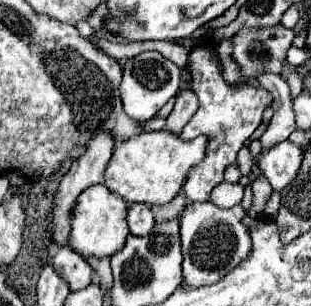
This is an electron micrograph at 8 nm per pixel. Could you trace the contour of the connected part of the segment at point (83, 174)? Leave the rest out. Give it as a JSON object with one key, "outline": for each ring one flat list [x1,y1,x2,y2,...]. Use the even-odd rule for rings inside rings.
{"outline":[[100,132,94,140,88,142,88,148,86,152,76,158,70,166,70,170,64,174,60,186,58,186,58,192,54,196,54,204,52,204,52,242,56,246,66,246,68,244,68,238,70,238,70,224,72,224,72,210,76,206,76,200,78,200,78,194,82,190,86,190,88,186,94,186,94,184,100,184,104,182,104,172,106,172,106,166,112,158,112,148,114,148,114,138,106,132]]}

